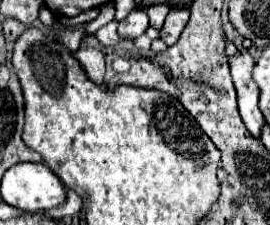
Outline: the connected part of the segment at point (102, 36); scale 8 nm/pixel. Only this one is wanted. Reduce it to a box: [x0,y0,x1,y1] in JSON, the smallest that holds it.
[95,21,119,45]

